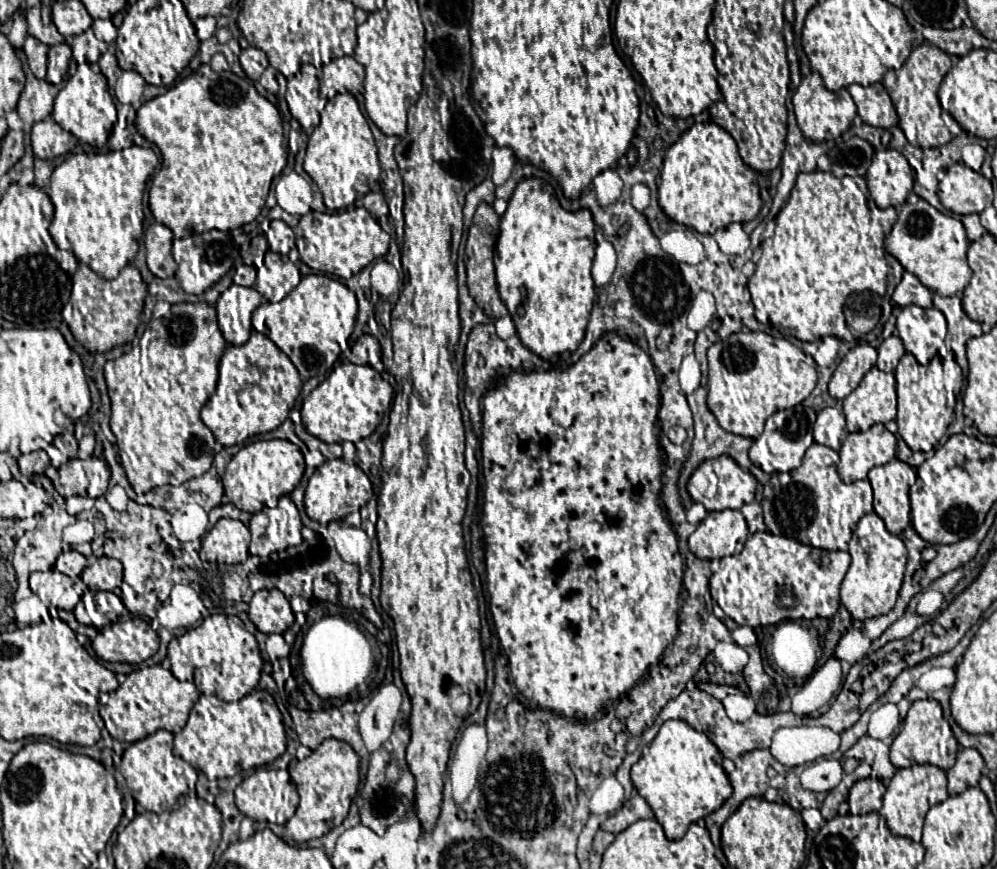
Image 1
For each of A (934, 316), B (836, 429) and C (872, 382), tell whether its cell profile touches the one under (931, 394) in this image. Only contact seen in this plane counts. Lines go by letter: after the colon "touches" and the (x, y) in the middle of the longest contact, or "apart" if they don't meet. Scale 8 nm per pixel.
A: touches (917, 359)
B: apart
C: touches (896, 395)

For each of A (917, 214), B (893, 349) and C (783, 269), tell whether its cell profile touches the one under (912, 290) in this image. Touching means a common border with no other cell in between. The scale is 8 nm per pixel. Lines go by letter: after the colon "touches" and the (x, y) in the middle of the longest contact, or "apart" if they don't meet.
A: touches (920, 280)
B: apart
C: touches (894, 289)

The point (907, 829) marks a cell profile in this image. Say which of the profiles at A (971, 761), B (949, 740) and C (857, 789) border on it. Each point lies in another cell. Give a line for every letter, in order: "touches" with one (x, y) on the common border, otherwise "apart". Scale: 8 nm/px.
A: touches (946, 784)
B: touches (923, 763)
C: touches (883, 797)

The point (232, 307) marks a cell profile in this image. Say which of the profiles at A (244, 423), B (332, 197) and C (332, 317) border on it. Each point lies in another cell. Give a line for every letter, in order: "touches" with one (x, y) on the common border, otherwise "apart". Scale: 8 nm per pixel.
A: touches (243, 343)
B: apart
C: touches (251, 315)

